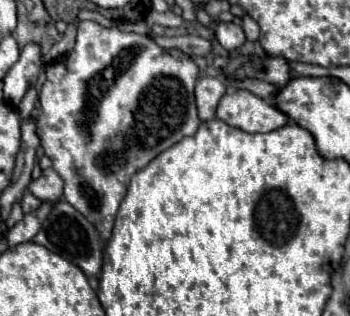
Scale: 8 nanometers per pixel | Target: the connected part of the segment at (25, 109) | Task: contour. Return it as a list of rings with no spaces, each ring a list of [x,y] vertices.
[[[31,88],[17,107],[21,119],[26,119],[30,116],[35,106],[35,100],[37,100],[37,90]]]

